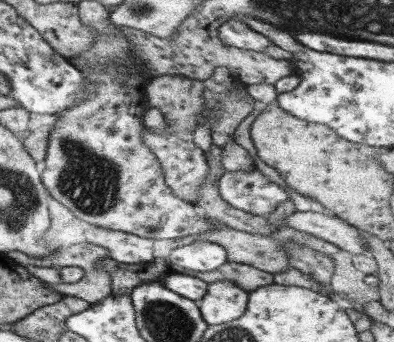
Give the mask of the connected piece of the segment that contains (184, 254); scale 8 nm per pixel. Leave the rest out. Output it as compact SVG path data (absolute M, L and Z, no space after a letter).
M192 242L188 246L174 248L166 262L193 272L210 272L225 264L226 256L224 248L218 244Z

